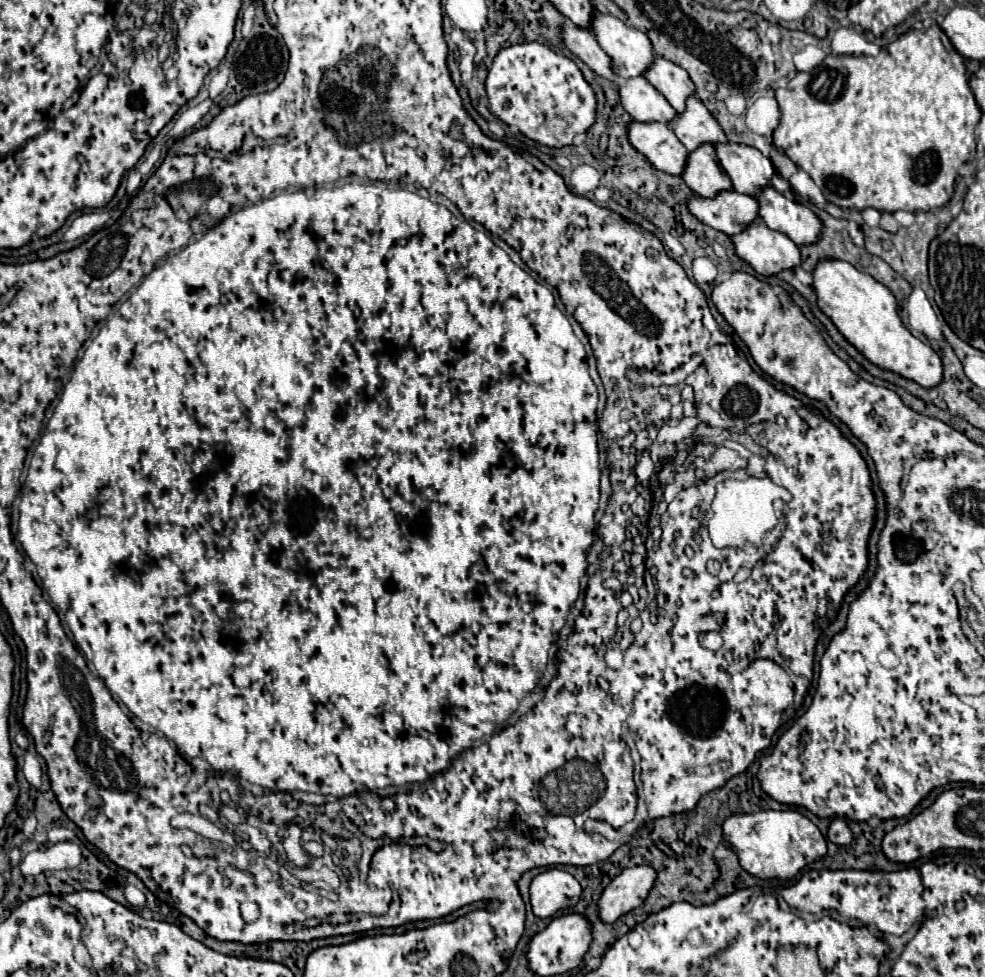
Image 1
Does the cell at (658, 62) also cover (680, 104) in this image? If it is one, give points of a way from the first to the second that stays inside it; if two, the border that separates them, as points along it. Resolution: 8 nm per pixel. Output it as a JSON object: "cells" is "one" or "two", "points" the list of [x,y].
{"cells":"one","points":[[669,83]]}

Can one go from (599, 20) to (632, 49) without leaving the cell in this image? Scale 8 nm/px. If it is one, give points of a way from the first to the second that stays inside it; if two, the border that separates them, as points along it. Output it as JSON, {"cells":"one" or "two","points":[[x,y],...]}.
{"cells":"one","points":[[620,51]]}

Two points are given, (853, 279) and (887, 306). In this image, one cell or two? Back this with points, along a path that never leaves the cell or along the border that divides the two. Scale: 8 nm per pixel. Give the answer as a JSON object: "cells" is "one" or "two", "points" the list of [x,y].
{"cells":"one","points":[[887,303]]}

